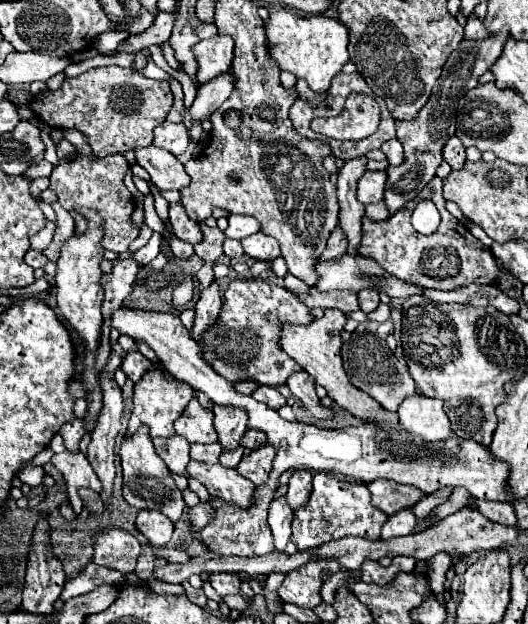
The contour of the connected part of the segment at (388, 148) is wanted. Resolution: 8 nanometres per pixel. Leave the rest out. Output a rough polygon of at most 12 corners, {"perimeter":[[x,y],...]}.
{"perimeter":[[397,139],[385,141],[381,151],[387,155],[389,165],[405,161],[403,147]]}

